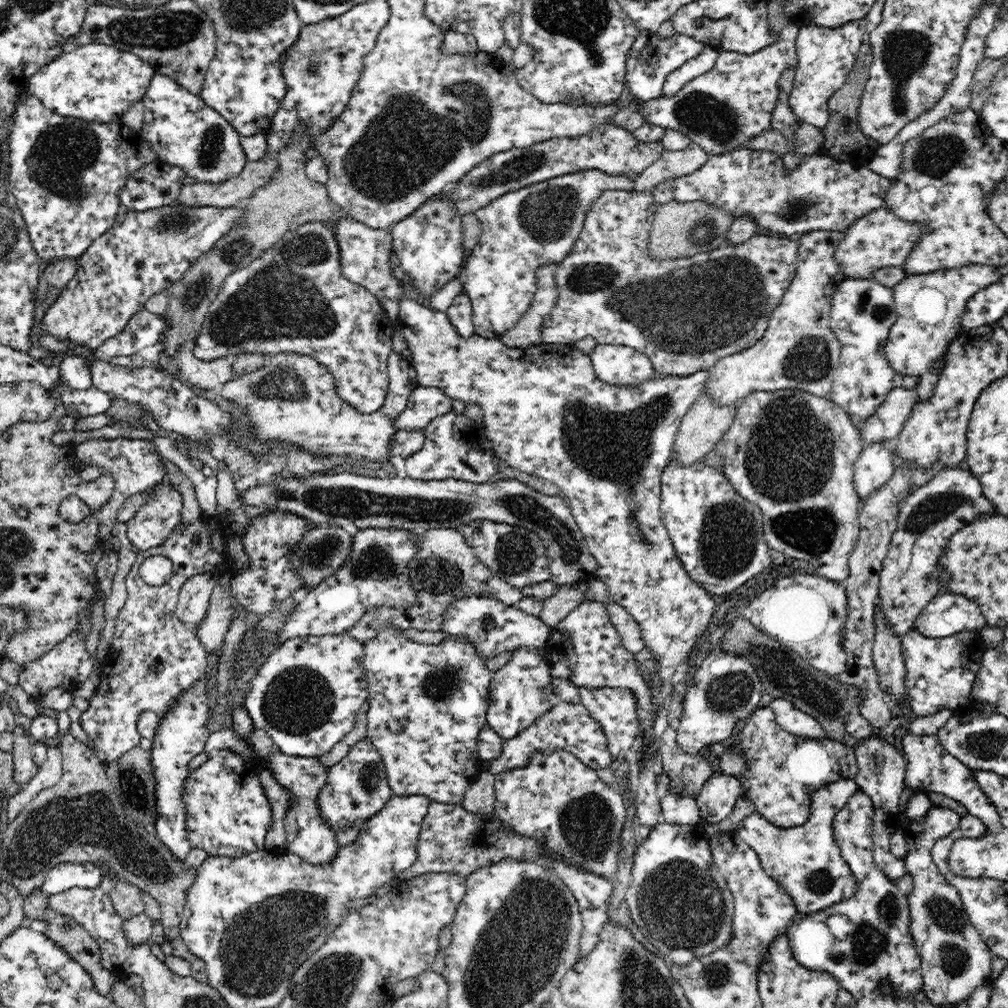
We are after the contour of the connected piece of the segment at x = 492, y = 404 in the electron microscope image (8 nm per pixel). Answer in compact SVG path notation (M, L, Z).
M402 300L399 302L399 317L397 327L400 328L404 337L408 341L411 359L417 372L417 386L426 388L437 388L441 390L451 400L461 400L466 404L478 404L482 409L484 418L481 425L485 432L485 438L489 441L495 454L502 460L506 460L510 466L525 472L526 475L536 476L538 479L552 481L559 489L560 496L564 497L571 508L571 513L584 535L589 551L594 556L597 563L596 578L600 579L609 590L611 600L624 607L633 616L633 619L640 627L641 640L646 644L646 648L652 652L656 660L656 688L652 690L652 700L655 706L660 706L664 698L672 696L675 685L672 683L672 676L678 666L686 664L686 660L696 646L700 636L706 632L710 626L710 619L719 607L719 600L702 588L682 567L682 562L677 559L675 548L673 547L669 532L661 519L660 503L661 492L663 491L662 476L664 468L668 466L673 454L673 444L675 443L677 429L683 420L686 412L704 388L705 380L709 375L709 370L696 372L690 376L668 376L660 378L658 375L641 382L639 385L613 385L600 380L594 372L591 359L588 353L581 352L573 345L555 344L541 342L540 345L530 345L526 347L508 347L499 338L483 337L476 333L468 338L458 335L456 328L451 325L448 316L442 312L434 312L431 308L415 303L414 300Z

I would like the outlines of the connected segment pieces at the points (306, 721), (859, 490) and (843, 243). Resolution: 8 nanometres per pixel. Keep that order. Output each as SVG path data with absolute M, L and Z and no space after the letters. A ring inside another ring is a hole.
M346 632L284 640L249 677L244 706L255 726L272 737L279 752L288 756L319 758L330 752L356 726L356 716L369 697L363 654L363 643Z
M884 443L864 445L853 466L853 487L860 500L865 500L887 483L896 465L893 449Z
M884 207L861 216L844 231L833 259L846 278L858 280L872 279L874 270L878 268L903 268L905 257L911 251L917 237L921 235L921 227L917 223L905 223Z

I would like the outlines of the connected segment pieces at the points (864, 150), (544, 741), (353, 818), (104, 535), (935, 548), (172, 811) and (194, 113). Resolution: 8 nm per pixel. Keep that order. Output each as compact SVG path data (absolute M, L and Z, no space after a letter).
M862 43L856 62L848 73L846 83L828 100L828 113L830 113L830 116L826 126L821 129L824 133L822 152L838 162L848 163L856 168L864 167L864 164L872 158L875 150L879 147L876 140L869 137L859 125L859 106L864 88L868 84L872 58L871 44Z
M554 701L554 706L534 721L528 728L525 728L520 734L505 739L497 757L494 757L486 764L486 770L496 776L505 771L524 766L529 760L529 756L537 750L567 749L577 759L583 761L590 769L604 769L613 766L615 768L617 761L614 761L608 750L607 736L601 724L590 716L583 704L572 704L571 702Z
M366 736L354 744L340 762L328 768L326 784L318 796L318 809L328 827L337 834L353 826L362 826L365 820L379 815L392 798L384 762Z
M92 438L92 440L86 440L86 442L74 447L74 455L81 466L98 466L101 471L113 478L113 483L115 484L112 496L109 497L108 502L96 509L93 514L99 523L97 528L98 538L106 545L108 538L111 536L110 531L117 522L116 514L118 514L118 510L124 504L124 500L128 496L132 496L132 494L146 492L166 480L165 466L163 460L161 460L162 456L156 451L153 442L146 439Z
M964 466L945 467L934 475L923 487L918 487L909 493L906 500L901 501L897 516L897 527L892 534L888 552L881 565L878 600L876 610L885 616L889 630L894 635L908 634L914 629L916 617L926 608L931 598L937 595L937 583L930 582L928 577L939 573L938 565L945 551L949 537L965 522L972 521L982 513L1000 515L988 499L985 498L981 482Z
M204 675L196 680L195 686L182 696L182 702L174 705L174 710L160 718L158 728L154 730L150 756L153 774L157 783L157 818L155 833L161 843L178 860L182 861L192 846L188 841L186 829L186 812L181 803L182 782L186 780L192 770L188 769L190 760L203 751L204 743L211 731L206 727L208 722L208 700L206 697L206 679Z
M156 72L142 101L145 113L140 135L160 162L181 168L196 184L224 183L244 170L247 156L242 149L242 136L200 96Z

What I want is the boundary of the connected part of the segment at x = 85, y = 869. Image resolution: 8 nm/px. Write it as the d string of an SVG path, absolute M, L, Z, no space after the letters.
M62 862L46 874L41 888L48 895L57 895L74 887L94 889L100 886L102 878L102 870L93 862Z

